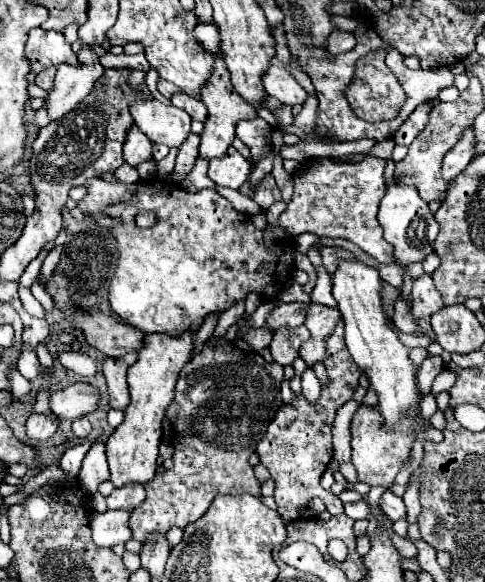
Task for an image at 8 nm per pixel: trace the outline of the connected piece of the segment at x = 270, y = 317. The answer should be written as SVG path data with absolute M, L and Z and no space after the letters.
M291 302L291 304L279 304L267 314L267 322L263 328L269 332L277 332L283 326L301 326L305 322L305 304Z

